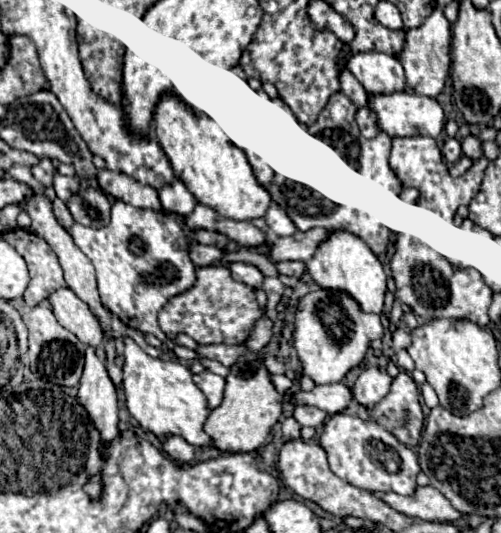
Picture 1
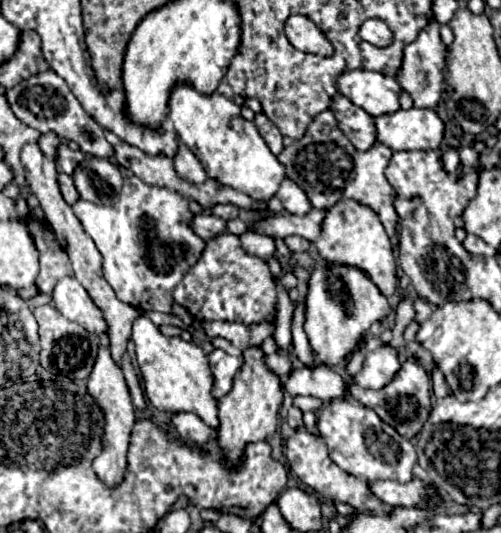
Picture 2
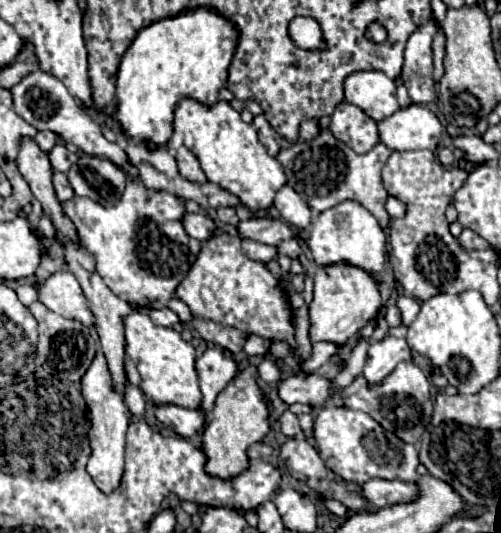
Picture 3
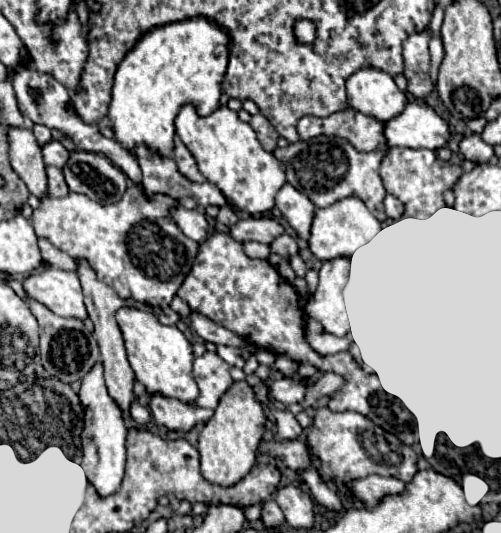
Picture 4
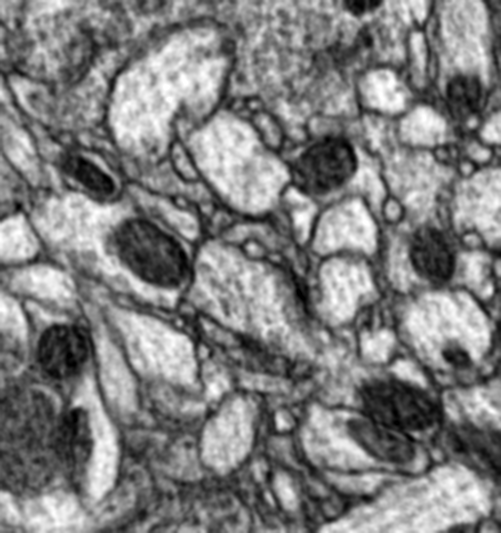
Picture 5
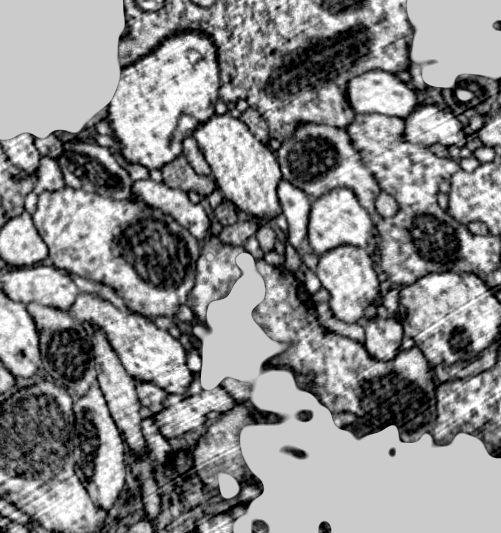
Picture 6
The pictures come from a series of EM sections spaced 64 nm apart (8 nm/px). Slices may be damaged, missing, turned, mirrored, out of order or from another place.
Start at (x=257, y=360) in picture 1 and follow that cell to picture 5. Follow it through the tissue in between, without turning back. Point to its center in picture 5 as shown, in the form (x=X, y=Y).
(x=228, y=436)

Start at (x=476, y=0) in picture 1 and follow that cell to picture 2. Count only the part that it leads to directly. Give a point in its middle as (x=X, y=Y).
(x=477, y=5)

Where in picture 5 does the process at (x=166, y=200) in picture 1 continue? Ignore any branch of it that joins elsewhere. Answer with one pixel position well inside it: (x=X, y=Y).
(x=184, y=165)

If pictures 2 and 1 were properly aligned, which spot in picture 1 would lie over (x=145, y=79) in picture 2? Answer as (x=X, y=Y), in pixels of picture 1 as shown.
(x=136, y=99)

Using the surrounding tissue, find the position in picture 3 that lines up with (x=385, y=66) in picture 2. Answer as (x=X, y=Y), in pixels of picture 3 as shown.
(x=384, y=67)

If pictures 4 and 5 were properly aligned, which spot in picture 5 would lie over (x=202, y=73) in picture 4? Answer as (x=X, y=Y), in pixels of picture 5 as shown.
(x=207, y=70)

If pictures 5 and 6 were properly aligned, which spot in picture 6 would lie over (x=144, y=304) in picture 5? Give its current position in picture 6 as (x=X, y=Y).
(x=141, y=309)

